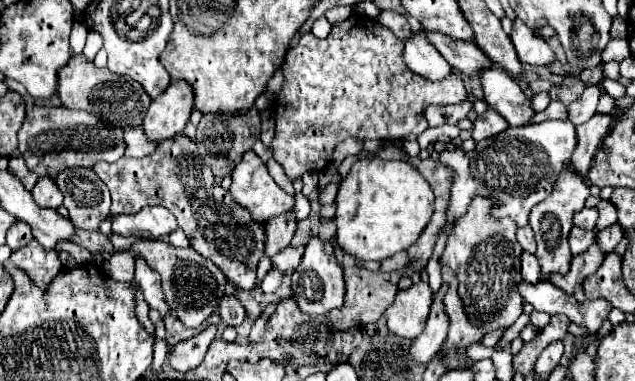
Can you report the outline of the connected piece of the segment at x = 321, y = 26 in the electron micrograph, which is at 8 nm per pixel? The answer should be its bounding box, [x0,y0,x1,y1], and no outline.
[311,16,331,38]

